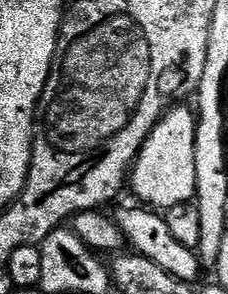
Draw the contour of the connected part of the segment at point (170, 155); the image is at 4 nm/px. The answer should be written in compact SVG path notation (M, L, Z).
M174 107L158 122L138 153L128 178L129 188L139 197L141 204L158 211L185 205L195 200L196 155L194 154L194 127L196 113L193 108Z

